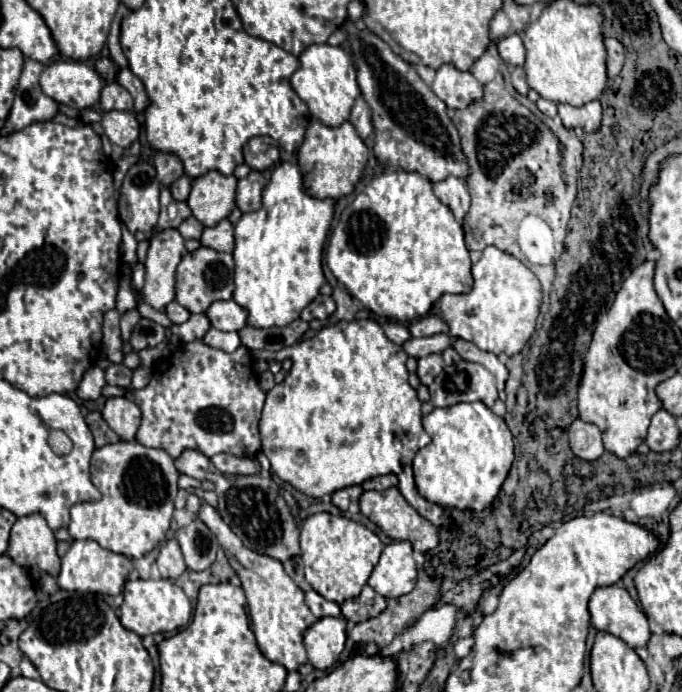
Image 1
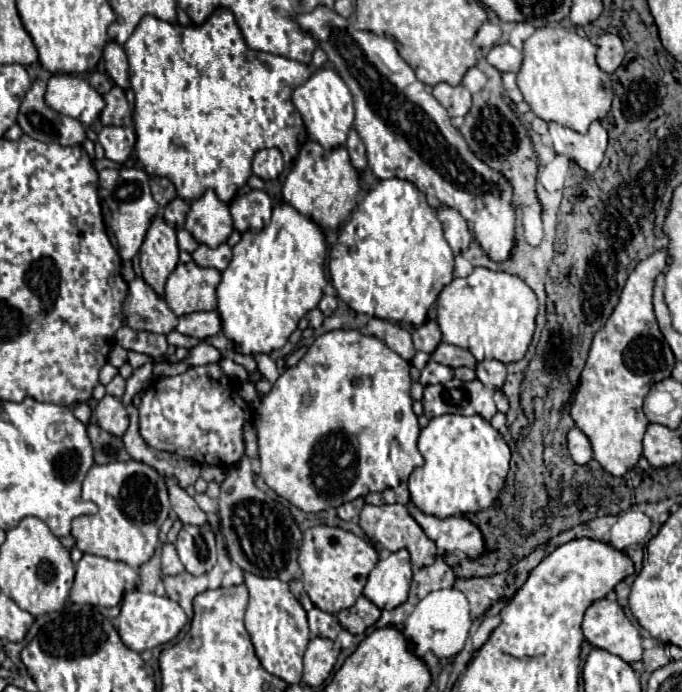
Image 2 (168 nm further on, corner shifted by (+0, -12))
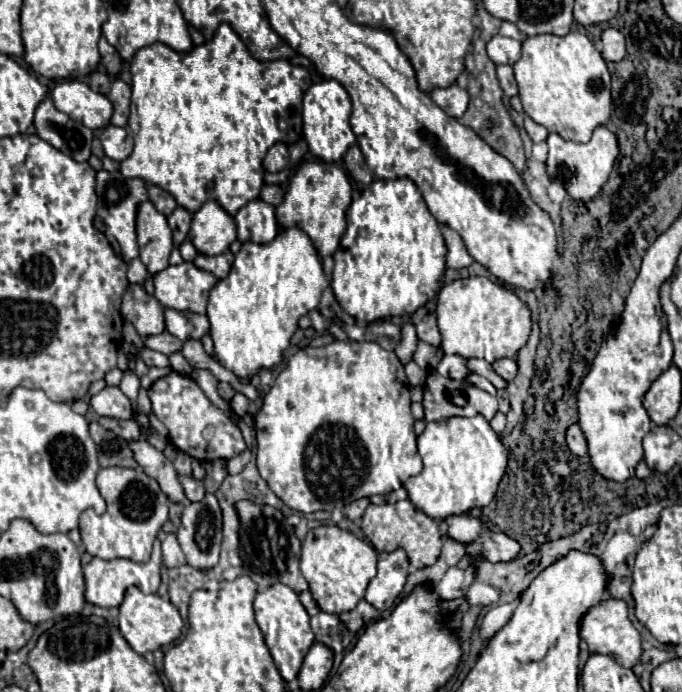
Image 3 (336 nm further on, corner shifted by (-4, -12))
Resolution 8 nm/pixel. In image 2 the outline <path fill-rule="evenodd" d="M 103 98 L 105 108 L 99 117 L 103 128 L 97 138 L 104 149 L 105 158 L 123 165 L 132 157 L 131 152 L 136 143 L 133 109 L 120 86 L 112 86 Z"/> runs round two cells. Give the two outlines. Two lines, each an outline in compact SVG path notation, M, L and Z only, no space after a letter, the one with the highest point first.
M112 86L103 98L105 108L99 117L103 126L133 126L133 109L120 86Z
M103 126L97 136L108 160L123 165L132 157L131 152L136 143L133 126Z

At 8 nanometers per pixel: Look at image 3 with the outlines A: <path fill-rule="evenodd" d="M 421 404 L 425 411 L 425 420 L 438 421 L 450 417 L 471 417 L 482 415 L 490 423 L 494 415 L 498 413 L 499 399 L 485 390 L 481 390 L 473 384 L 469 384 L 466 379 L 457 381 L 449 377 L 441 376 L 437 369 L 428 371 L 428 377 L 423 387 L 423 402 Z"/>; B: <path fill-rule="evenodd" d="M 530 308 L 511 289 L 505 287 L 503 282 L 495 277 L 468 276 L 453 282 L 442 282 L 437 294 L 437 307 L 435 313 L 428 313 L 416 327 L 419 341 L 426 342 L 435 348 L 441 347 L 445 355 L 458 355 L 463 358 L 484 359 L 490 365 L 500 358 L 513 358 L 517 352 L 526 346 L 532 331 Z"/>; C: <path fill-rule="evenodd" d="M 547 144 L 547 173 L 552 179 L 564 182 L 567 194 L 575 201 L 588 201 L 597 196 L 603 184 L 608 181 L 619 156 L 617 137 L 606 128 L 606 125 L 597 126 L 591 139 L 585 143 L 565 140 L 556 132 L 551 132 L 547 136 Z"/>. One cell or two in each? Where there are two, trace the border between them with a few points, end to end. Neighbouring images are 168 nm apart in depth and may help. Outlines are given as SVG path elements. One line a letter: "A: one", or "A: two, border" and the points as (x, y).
A: one
B: two, border (435, 313), (437, 327), (441, 336), (441, 346)
C: one

